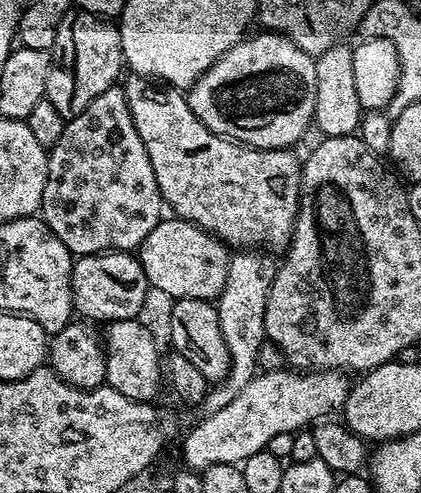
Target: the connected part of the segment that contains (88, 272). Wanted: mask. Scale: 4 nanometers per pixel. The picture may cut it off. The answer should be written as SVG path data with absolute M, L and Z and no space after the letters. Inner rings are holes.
M99 252L93 256L78 256L72 262L72 307L85 321L111 322L134 320L150 295L148 279L139 259L132 252Z

